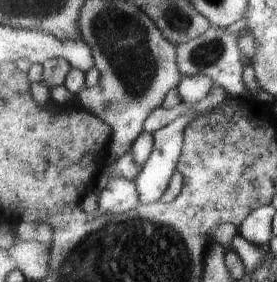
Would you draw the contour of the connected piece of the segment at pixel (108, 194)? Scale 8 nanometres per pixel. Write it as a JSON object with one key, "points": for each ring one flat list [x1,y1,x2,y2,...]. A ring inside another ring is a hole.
{"points":[[115,175,99,195,104,214,128,213,141,205,135,181,119,175]]}

